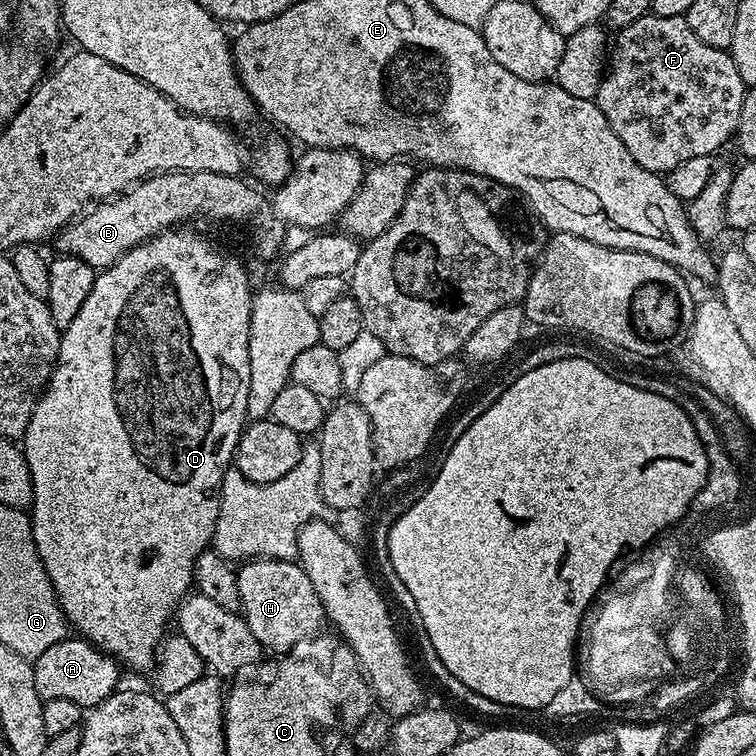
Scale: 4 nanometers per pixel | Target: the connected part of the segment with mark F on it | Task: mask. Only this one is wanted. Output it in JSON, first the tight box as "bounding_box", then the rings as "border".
{"bounding_box":[595,14,746,174],"border":[[[647,14],[619,29],[615,36],[616,49],[611,49],[610,63],[595,102],[638,166],[657,174],[667,174],[674,170],[674,166],[690,162],[690,158],[716,154],[727,140],[729,143],[735,137],[746,86],[734,66],[731,52],[706,46],[706,42],[690,30],[683,16]]]}

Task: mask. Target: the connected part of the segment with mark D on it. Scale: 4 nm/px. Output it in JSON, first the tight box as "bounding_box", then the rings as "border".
{"bounding_box":[22,226,254,672],"border":[[[177,226],[169,231],[160,233],[147,240],[144,244],[130,249],[122,258],[114,262],[114,266],[103,269],[97,275],[94,282],[94,290],[90,290],[90,298],[86,298],[86,303],[82,305],[82,310],[70,322],[70,326],[63,329],[60,338],[60,353],[56,359],[56,367],[52,369],[52,376],[48,379],[48,387],[45,388],[40,396],[40,401],[34,406],[34,414],[30,414],[30,426],[26,426],[22,437],[22,451],[28,469],[32,475],[32,506],[30,515],[32,517],[32,541],[36,547],[38,558],[50,578],[53,590],[56,591],[56,600],[60,608],[64,611],[64,619],[70,625],[73,633],[79,634],[87,640],[93,648],[100,649],[106,656],[111,656],[113,660],[119,662],[125,669],[133,668],[136,672],[144,672],[153,667],[158,655],[158,649],[165,639],[166,633],[170,628],[170,621],[175,617],[177,608],[184,601],[185,596],[189,595],[190,589],[194,584],[196,575],[196,559],[209,551],[212,543],[212,535],[216,533],[216,523],[220,513],[220,487],[224,481],[224,474],[233,463],[236,447],[240,441],[240,435],[244,432],[248,415],[248,395],[250,394],[250,324],[252,322],[252,297],[254,289],[248,281],[248,272],[232,256],[227,256],[224,252],[219,252],[206,237],[200,232],[195,232],[192,226]]]}

